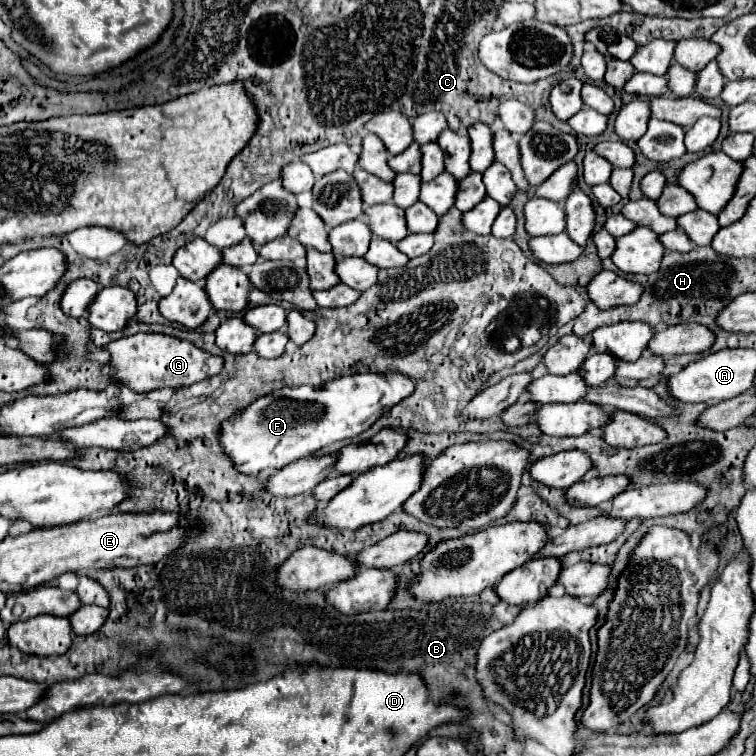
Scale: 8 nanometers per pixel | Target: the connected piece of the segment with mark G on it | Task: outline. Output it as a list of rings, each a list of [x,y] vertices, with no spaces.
[[[133,334],[127,338],[119,338],[105,346],[109,352],[107,366],[115,372],[111,380],[127,386],[133,392],[149,392],[155,388],[183,388],[195,382],[201,382],[209,376],[215,376],[223,368],[223,360],[213,356],[201,348],[195,348],[187,340],[179,340],[165,334]]]

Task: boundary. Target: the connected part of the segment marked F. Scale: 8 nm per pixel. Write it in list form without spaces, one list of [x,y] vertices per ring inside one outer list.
[[[385,372],[341,376],[323,388],[307,384],[299,388],[279,388],[255,398],[245,410],[221,424],[221,448],[241,474],[257,476],[259,472],[273,472],[289,462],[313,456],[337,440],[359,436],[379,416],[409,396],[413,386],[413,380],[401,372]]]

